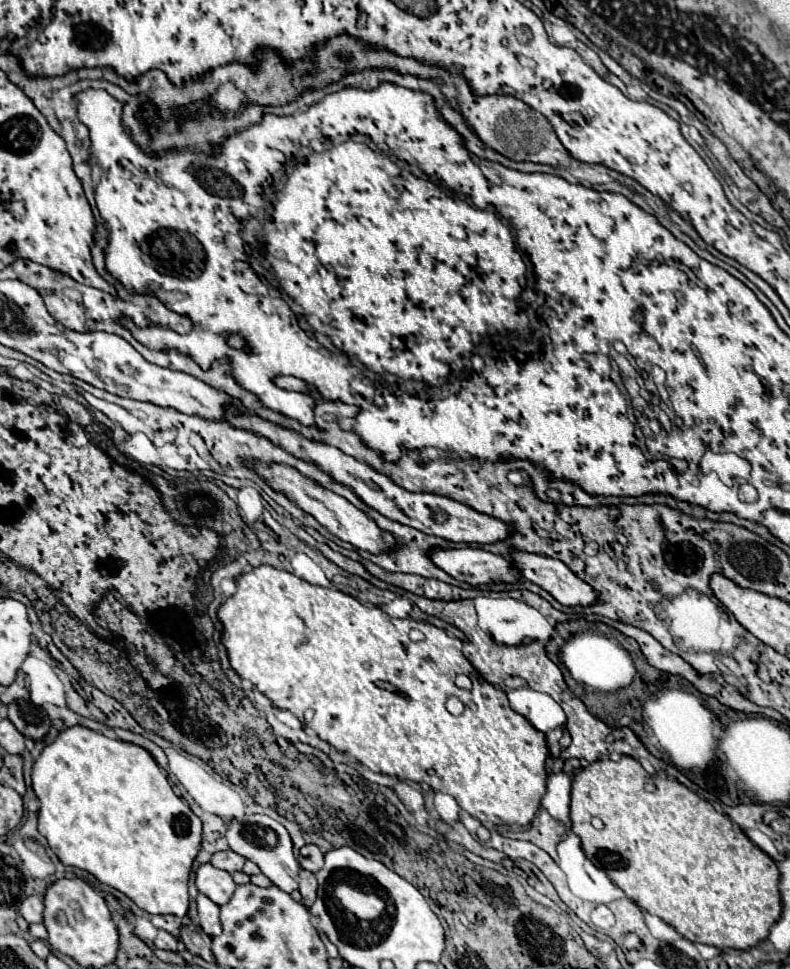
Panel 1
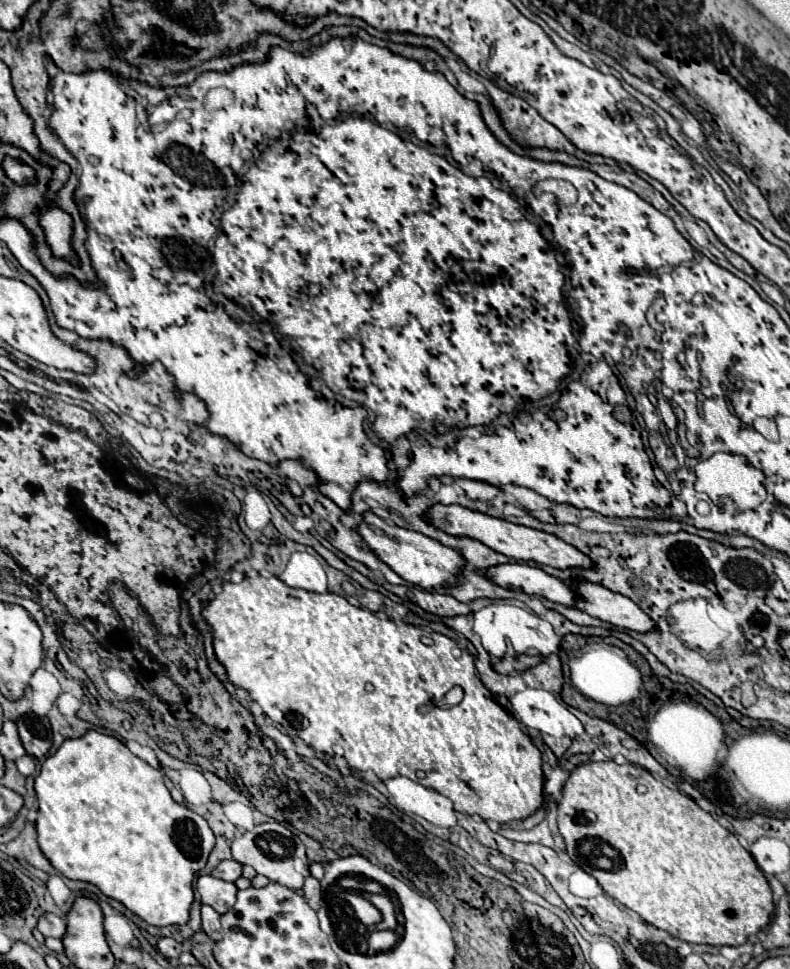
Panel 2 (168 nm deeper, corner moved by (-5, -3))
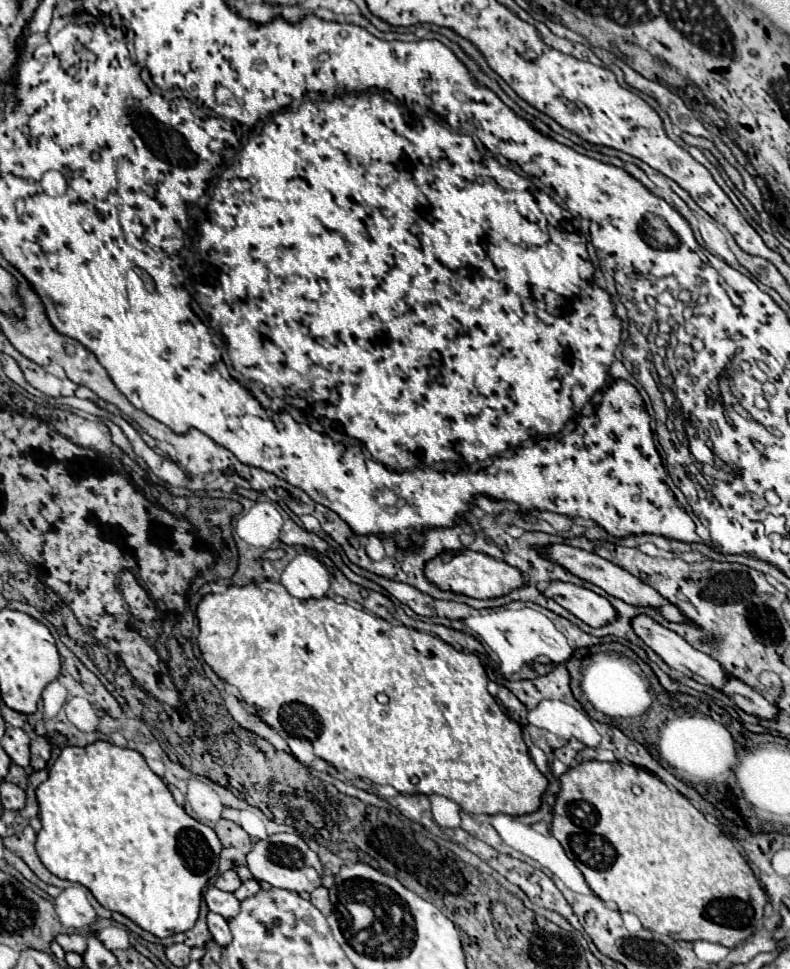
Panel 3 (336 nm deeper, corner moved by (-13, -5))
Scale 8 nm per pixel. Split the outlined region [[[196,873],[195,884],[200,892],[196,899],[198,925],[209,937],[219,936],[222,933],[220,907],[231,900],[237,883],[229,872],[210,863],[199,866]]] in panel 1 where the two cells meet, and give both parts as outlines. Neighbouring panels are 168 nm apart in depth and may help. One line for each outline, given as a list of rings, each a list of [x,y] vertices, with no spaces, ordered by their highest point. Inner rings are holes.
[[[205,863],[199,866],[196,873],[195,884],[200,894],[205,894],[219,907],[231,900],[237,889],[237,883],[229,872],[215,868],[210,863]]]
[[[198,894],[196,899],[198,909],[198,925],[209,937],[216,937],[222,933],[220,921],[220,907],[205,894]]]

